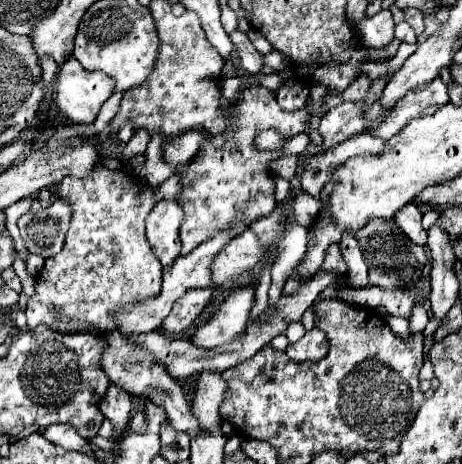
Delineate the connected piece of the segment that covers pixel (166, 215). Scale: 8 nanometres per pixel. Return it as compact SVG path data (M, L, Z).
M160 200L146 218L146 238L164 270L172 268L180 256L178 228L182 218L184 210L176 204L176 200Z

